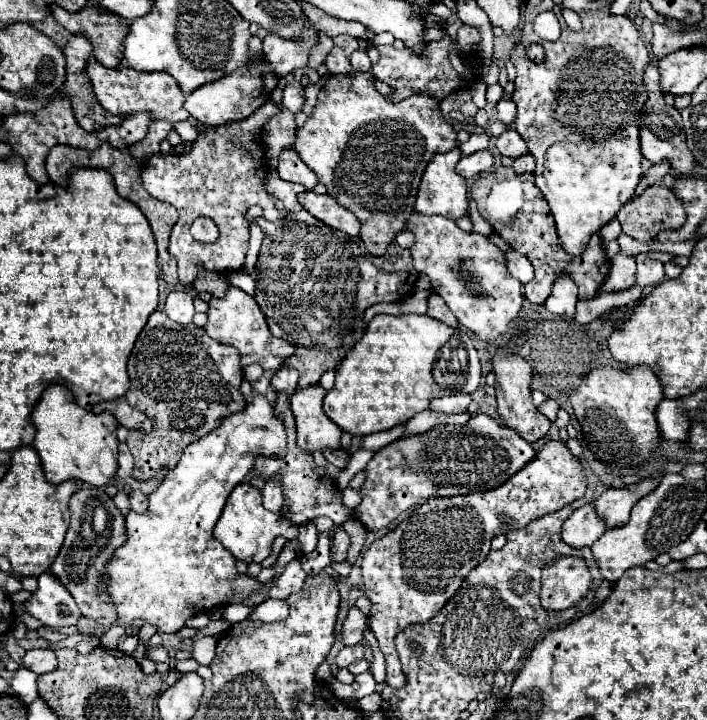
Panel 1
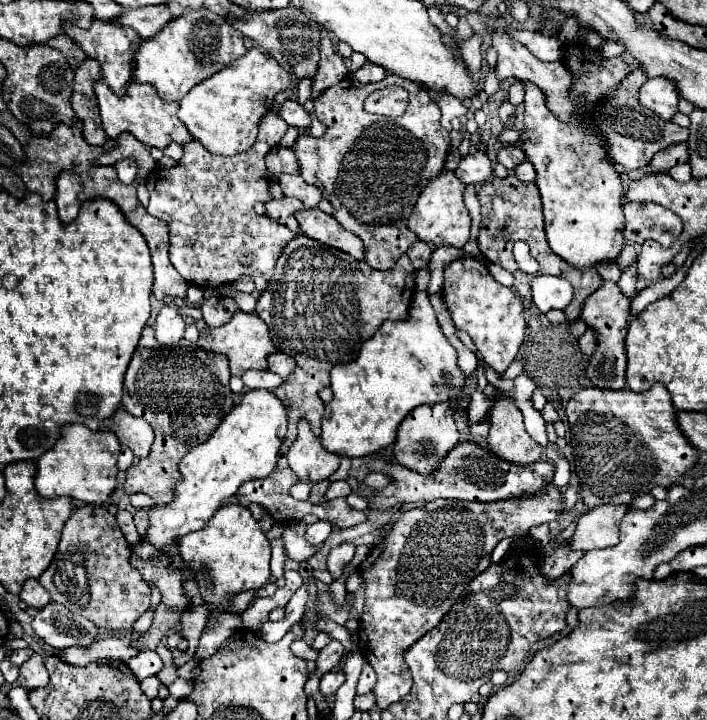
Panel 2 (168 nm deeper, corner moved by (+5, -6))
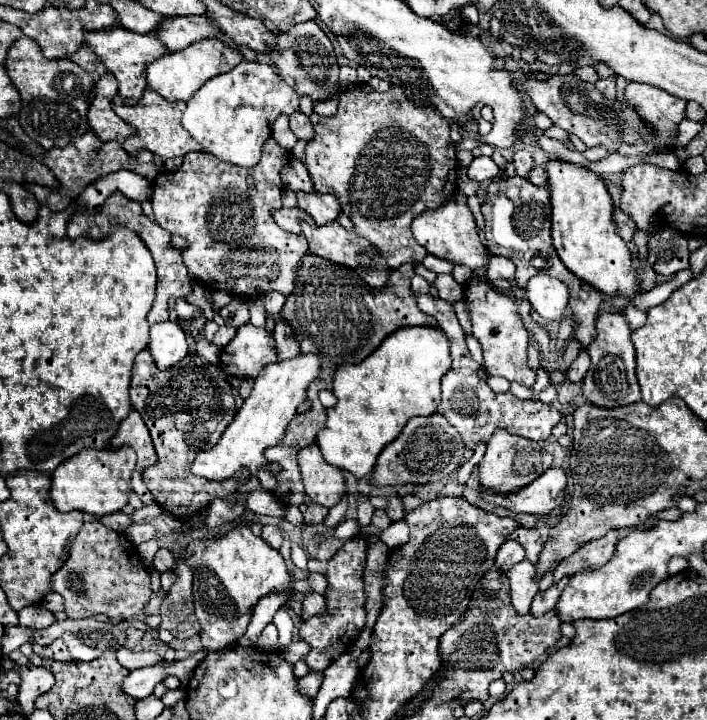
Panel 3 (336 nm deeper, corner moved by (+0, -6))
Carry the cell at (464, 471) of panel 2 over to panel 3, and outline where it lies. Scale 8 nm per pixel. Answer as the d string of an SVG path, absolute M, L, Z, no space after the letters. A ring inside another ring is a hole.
M548 469L534 483L520 489L514 495L496 495L492 491L482 491L482 499L494 505L502 505L514 513L532 513L532 515L550 515L556 507L564 503L566 473L562 469Z

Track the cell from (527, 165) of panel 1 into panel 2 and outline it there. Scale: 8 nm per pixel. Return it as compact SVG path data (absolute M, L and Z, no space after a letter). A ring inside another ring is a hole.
M525 159L521 165L515 167L513 175L515 175L519 181L535 181L535 169L533 169L533 165L531 165L527 159Z

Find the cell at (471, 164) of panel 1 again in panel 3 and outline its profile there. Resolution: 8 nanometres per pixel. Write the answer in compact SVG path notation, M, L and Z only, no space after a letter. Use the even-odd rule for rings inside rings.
M476 157L470 167L468 167L468 177L482 183L482 181L492 181L500 173L498 165L490 157Z

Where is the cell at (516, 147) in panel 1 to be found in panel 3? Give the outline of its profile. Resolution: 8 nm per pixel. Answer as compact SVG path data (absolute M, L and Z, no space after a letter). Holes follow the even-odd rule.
M516 151L512 163L514 163L516 173L518 173L520 177L528 177L530 171L532 171L532 167L534 167L534 161L532 161L532 157L530 157L528 151Z

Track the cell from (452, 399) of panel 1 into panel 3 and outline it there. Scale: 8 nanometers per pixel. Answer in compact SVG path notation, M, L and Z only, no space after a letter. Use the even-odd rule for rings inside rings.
M434 413L430 417L412 417L402 433L382 449L376 467L368 481L376 487L382 485L406 485L406 483L432 483L452 475L462 463L464 443L458 431L446 421L446 417Z

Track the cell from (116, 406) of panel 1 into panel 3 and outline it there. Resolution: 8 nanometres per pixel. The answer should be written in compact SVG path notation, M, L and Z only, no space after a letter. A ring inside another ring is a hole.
M130 411L130 415L120 423L116 435L110 441L110 449L122 449L122 447L132 447L138 455L136 469L142 473L146 467L152 467L156 459L156 451L152 447L152 439L148 433L148 427L144 425L142 417L138 411Z

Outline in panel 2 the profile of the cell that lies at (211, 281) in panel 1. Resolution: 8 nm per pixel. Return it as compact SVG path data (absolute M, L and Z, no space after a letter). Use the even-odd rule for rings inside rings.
M209 297L201 303L203 319L211 327L219 327L227 323L235 311L237 311L237 305L229 297Z

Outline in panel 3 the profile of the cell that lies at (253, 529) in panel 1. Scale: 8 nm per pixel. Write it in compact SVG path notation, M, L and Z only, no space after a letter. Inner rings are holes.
M238 525L220 539L192 543L186 561L194 567L194 609L202 629L200 639L210 651L232 645L246 633L258 599L272 593L282 595L294 587L282 555L254 537L248 525Z

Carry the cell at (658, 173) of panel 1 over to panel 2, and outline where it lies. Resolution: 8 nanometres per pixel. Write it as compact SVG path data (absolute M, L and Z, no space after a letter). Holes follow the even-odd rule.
M677 143L673 147L663 149L661 153L655 155L655 159L651 159L651 163L647 165L649 173L667 173L669 169L673 169L679 163L687 161L687 143Z

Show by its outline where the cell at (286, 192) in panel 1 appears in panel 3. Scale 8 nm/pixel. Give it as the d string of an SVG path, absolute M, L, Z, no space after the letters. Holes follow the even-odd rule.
M298 207L272 211L272 217L274 217L274 221L276 221L282 229L286 229L286 231L290 231L290 233L300 233L300 223L302 223L302 221L306 221L306 223L310 223L310 225L314 223L314 219L310 219L310 215L302 213Z

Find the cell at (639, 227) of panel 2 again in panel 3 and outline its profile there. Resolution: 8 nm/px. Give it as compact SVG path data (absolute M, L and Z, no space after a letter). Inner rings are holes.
M614 209L614 225L616 225L616 229L618 229L618 235L626 241L626 243L630 243L632 241L632 235L634 235L634 231L636 231L636 223L626 215L626 213L622 213L620 209Z

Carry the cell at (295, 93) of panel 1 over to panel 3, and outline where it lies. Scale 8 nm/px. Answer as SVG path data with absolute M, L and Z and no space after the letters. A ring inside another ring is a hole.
M296 111L294 115L290 115L290 129L292 129L292 133L298 137L298 139L302 139L302 141L310 141L310 139L314 139L314 127L312 127L312 123L310 123L310 119L304 115L304 113L300 113L300 111Z

